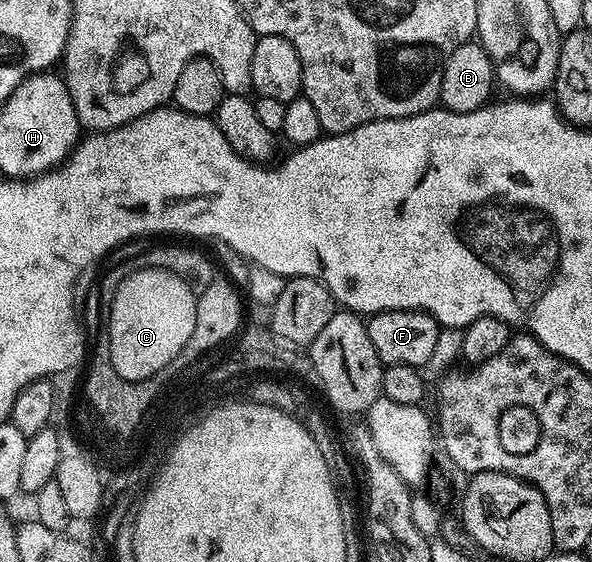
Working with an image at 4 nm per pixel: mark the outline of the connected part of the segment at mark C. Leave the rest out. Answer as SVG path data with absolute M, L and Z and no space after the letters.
M145 267L139 271L131 270L130 274L124 276L118 286L113 288L111 295L114 296L110 299L108 321L113 335L113 361L117 364L118 371L131 378L150 374L150 371L157 373L158 367L185 342L193 326L194 308L189 291L178 279L174 279L174 276L163 274L155 267Z

